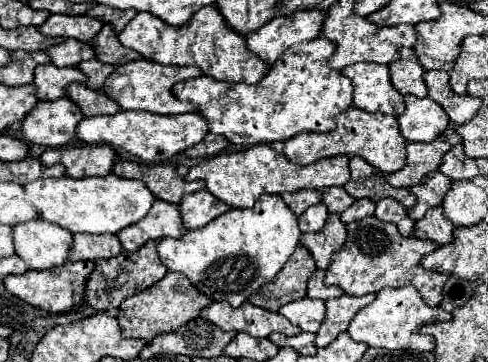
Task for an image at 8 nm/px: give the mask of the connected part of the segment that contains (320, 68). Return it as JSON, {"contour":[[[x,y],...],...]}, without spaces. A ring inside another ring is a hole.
{"contour":[[[319,36],[311,42],[291,46],[257,84],[221,82],[207,78],[191,78],[173,86],[173,94],[199,106],[201,116],[209,120],[213,134],[227,136],[233,144],[255,146],[289,140],[299,132],[331,132],[335,118],[353,108],[353,86],[347,76],[327,66],[335,52],[335,44]]]}

